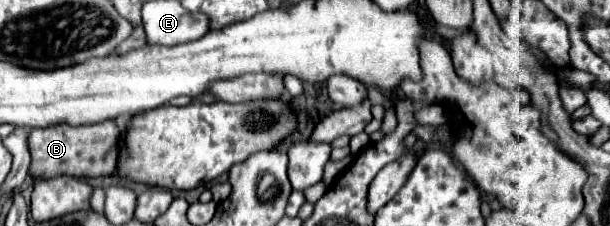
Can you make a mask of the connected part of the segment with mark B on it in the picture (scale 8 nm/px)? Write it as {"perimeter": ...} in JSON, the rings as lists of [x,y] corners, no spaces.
{"perimeter":[[[103,121],[97,125],[55,125],[45,129],[31,129],[27,145],[31,151],[31,175],[37,177],[105,177],[117,169],[117,139],[121,129],[115,121]]]}

